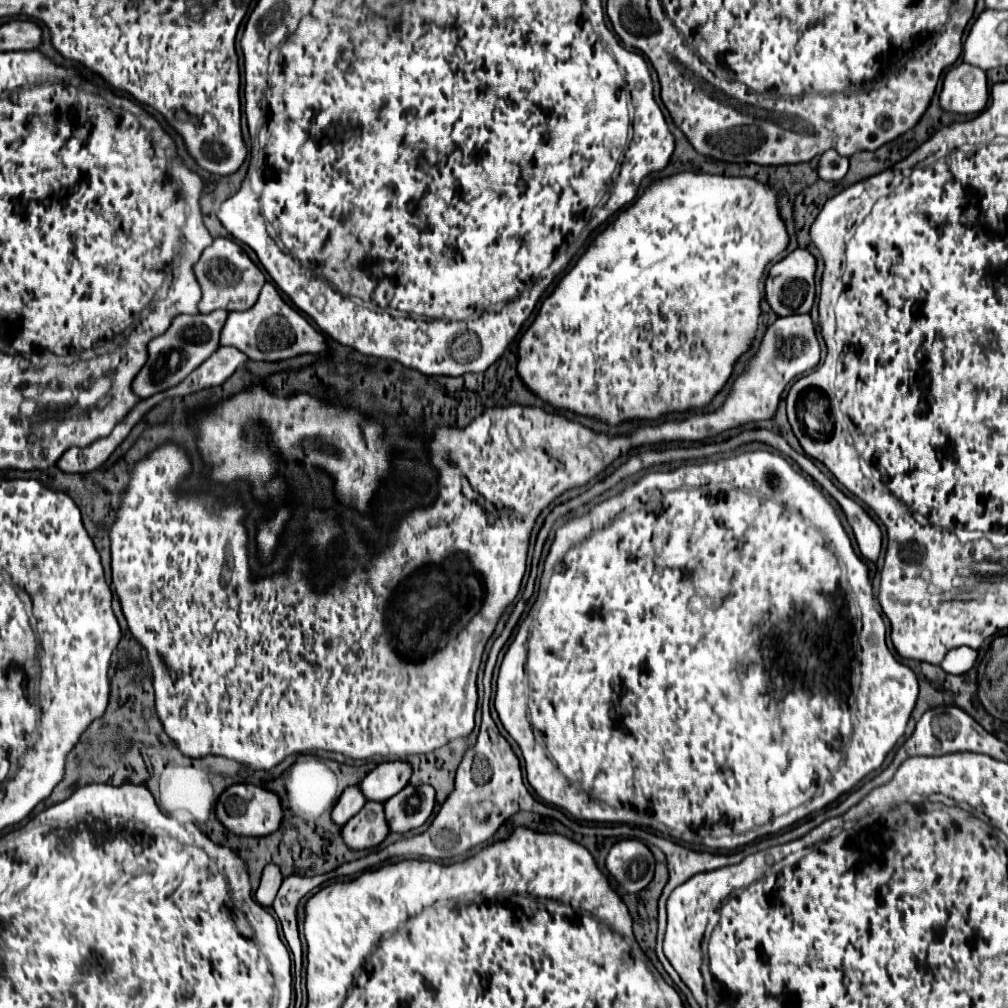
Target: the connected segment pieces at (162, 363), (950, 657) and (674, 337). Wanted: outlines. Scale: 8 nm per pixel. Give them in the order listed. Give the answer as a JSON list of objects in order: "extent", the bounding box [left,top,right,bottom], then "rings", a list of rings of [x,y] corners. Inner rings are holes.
[{"extent":[132,310,228,398],"rings":[[[216,310],[210,314],[196,314],[196,316],[176,316],[170,324],[170,328],[152,338],[148,344],[148,360],[142,366],[142,370],[136,374],[134,382],[132,382],[132,392],[138,398],[150,398],[152,394],[164,392],[172,386],[176,386],[178,382],[182,382],[194,368],[198,368],[220,344],[220,330],[226,322],[228,312],[226,310]],[[204,328],[206,328],[206,340],[204,340]]]},{"extent":[942,646,976,675],"rings":[[[967,646],[950,650],[942,661],[942,670],[947,674],[960,675],[968,672],[976,662],[976,652]]]},{"extent":[518,172,788,424],"rings":[[[682,172],[646,188],[646,192],[634,202],[632,208],[622,212],[596,240],[594,244],[580,256],[574,268],[558,282],[556,290],[542,302],[536,320],[522,334],[518,342],[518,374],[524,384],[538,394],[542,400],[550,402],[554,408],[566,408],[576,414],[594,416],[606,420],[608,424],[620,424],[628,418],[658,418],[666,412],[684,412],[688,408],[700,408],[712,400],[712,396],[726,384],[730,378],[732,366],[742,352],[748,350],[758,318],[760,318],[760,278],[764,270],[774,264],[780,252],[788,246],[786,226],[776,208],[776,194],[768,190],[766,184],[756,182],[752,178],[726,178],[712,174],[696,174]]]}]

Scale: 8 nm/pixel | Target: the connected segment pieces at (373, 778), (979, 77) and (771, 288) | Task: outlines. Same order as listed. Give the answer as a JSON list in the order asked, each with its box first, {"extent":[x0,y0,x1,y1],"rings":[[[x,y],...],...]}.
[{"extent":[360,762,410,802],"rings":[[[384,762],[378,764],[360,782],[360,790],[368,802],[386,802],[408,784],[408,778],[410,778],[410,764]]]},{"extent":[940,64,988,114],"rings":[[[970,64],[954,66],[940,92],[940,108],[952,114],[978,114],[988,102],[986,74]]]},{"extent":[766,248,816,316],"rings":[[[796,248],[794,252],[790,252],[786,258],[782,258],[780,262],[776,262],[770,268],[770,272],[766,276],[766,300],[778,316],[810,312],[810,308],[814,304],[814,296],[816,296],[814,270],[816,270],[816,258],[808,250],[802,250],[802,248]]]}]

